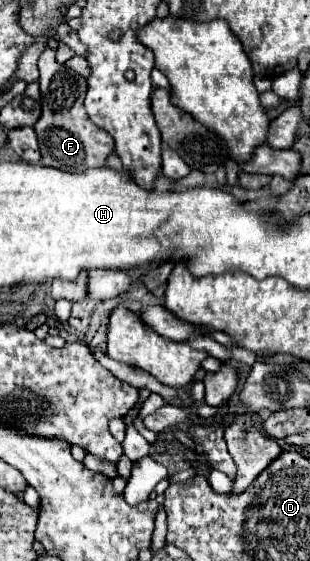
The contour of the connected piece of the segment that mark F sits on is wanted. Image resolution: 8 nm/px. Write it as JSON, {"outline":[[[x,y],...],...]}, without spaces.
{"outline":[[[69,72],[65,80],[39,80],[41,84],[41,116],[33,126],[39,138],[41,164],[67,172],[85,172],[87,168],[103,168],[109,154],[115,150],[111,134],[95,126],[85,112],[83,100],[87,94],[87,80]]]}

